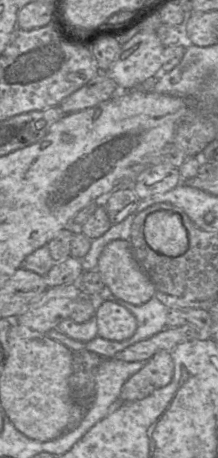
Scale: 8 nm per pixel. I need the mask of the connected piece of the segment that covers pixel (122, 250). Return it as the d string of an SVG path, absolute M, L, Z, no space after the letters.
M114 240L105 247L97 270L110 295L133 305L148 302L157 292L126 240Z

